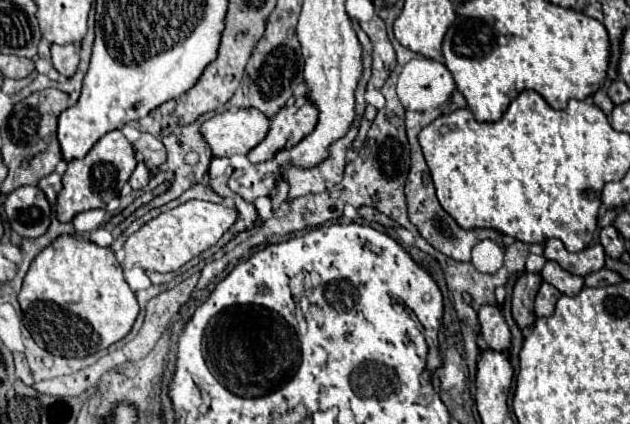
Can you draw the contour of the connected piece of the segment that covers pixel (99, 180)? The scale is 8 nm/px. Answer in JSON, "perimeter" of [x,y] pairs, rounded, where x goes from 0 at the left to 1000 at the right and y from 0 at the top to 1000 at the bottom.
{"perimeter":[[[192,309],[167,314],[132,375],[110,380],[110,394],[100,408],[100,446],[90,460],[90,483],[87,483],[90,517],[97,526],[110,526],[122,502],[167,488],[179,465],[192,455],[214,389],[217,380],[214,380],[211,342],[198,328],[198,318]]]}

